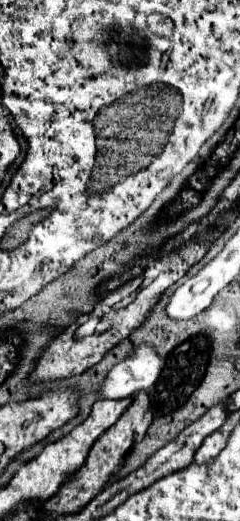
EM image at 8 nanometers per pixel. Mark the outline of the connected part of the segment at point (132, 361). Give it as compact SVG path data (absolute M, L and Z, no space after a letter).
M139 346L129 358L121 360L109 372L107 380L101 386L103 398L123 400L133 396L139 390L147 390L159 378L163 362L159 360L153 346Z

